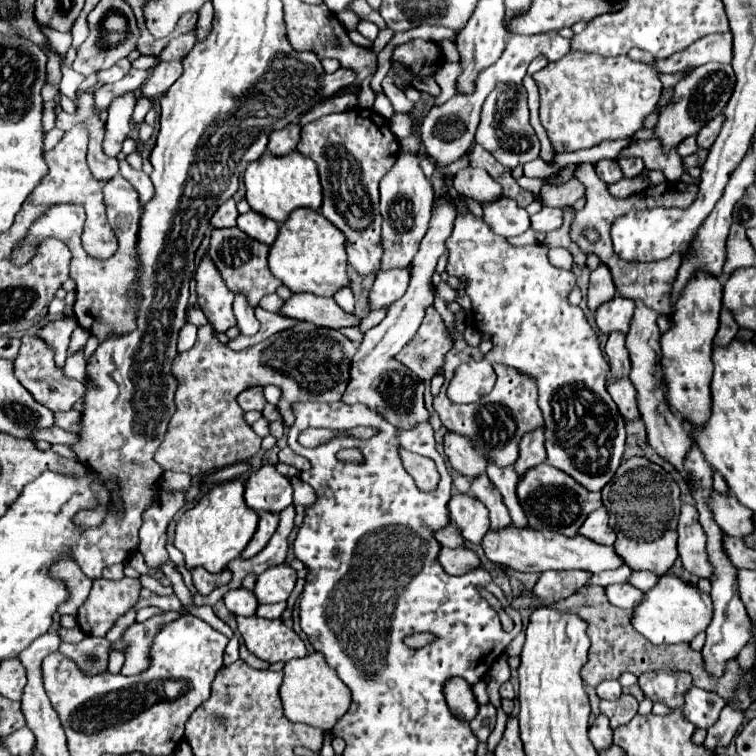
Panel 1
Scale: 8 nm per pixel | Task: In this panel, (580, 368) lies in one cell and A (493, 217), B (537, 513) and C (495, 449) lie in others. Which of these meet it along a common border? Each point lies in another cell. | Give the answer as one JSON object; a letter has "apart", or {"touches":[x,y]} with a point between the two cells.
{"A":{"touches":[493,229]},"B":{"touches":[572,477]},"C":{"touches":[535,382]}}

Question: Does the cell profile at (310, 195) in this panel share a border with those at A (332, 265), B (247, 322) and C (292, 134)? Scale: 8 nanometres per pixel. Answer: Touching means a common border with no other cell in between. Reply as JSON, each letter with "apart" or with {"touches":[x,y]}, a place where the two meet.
{"A":{"touches":[298,208]},"B":"apart","C":{"touches":[281,155]}}

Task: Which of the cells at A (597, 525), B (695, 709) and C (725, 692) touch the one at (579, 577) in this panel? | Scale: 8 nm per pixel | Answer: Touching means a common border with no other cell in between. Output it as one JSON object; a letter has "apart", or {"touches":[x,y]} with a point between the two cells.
{"A":"apart","B":"apart","C":{"touches":[570,595]}}

